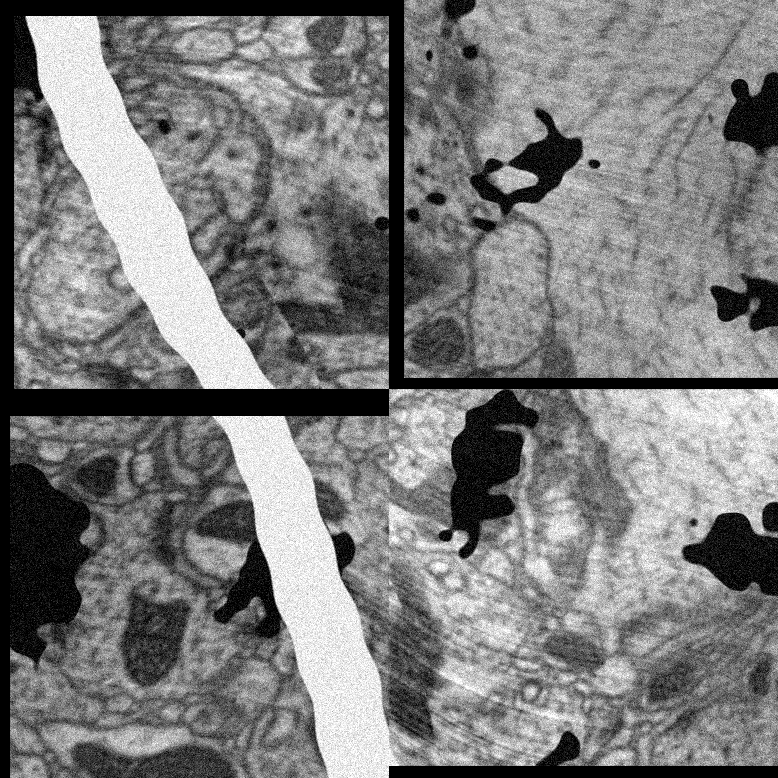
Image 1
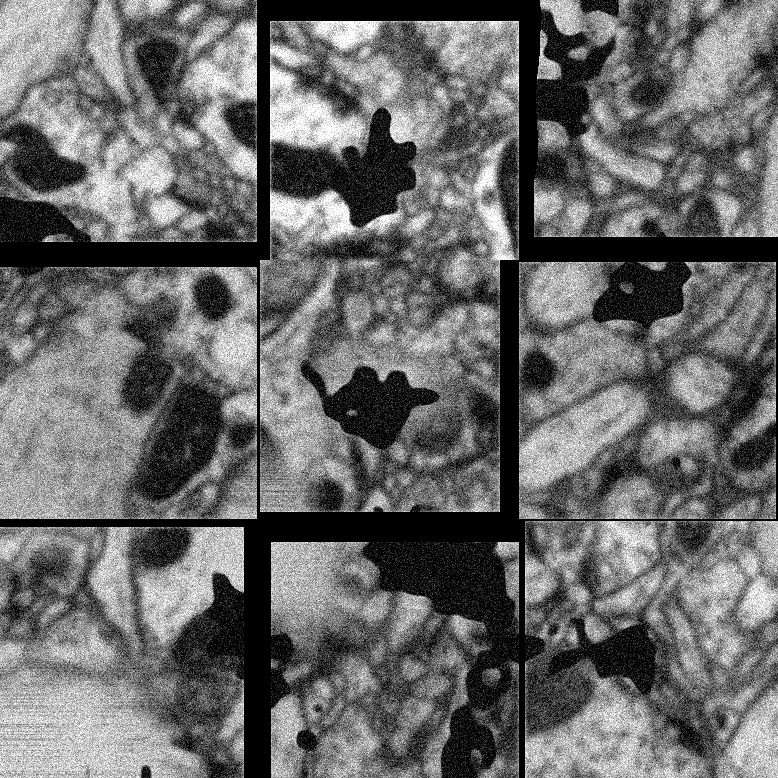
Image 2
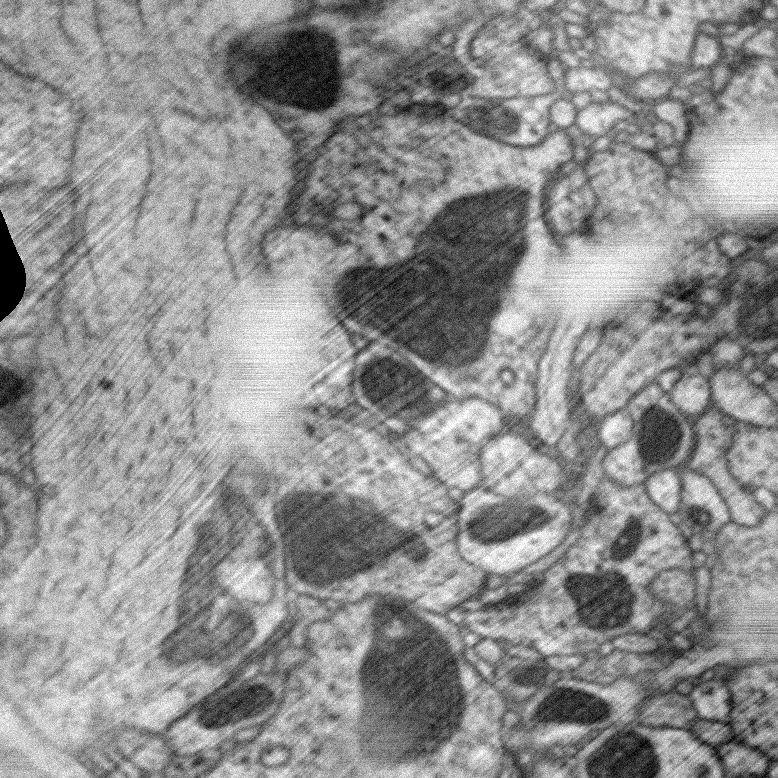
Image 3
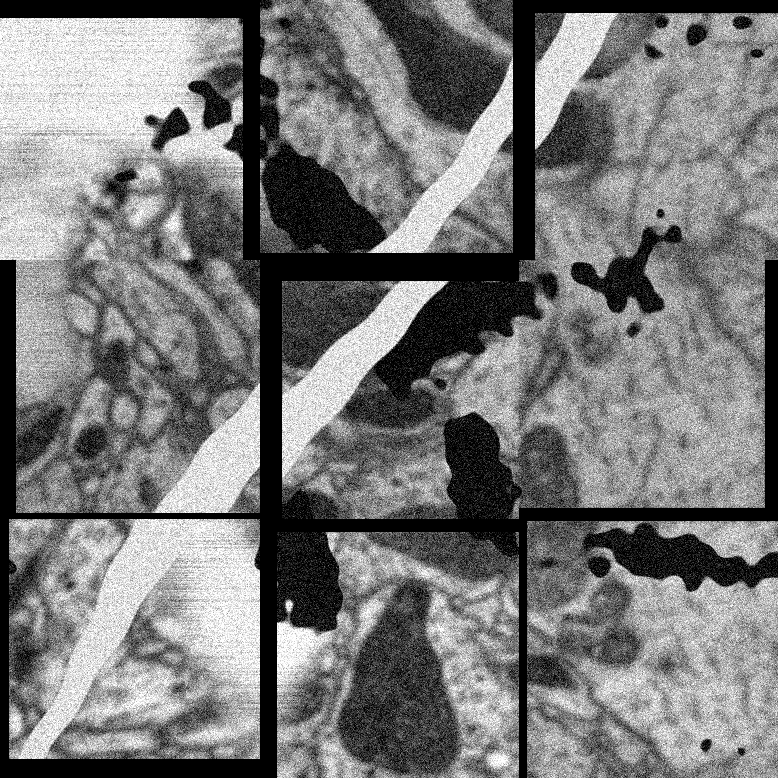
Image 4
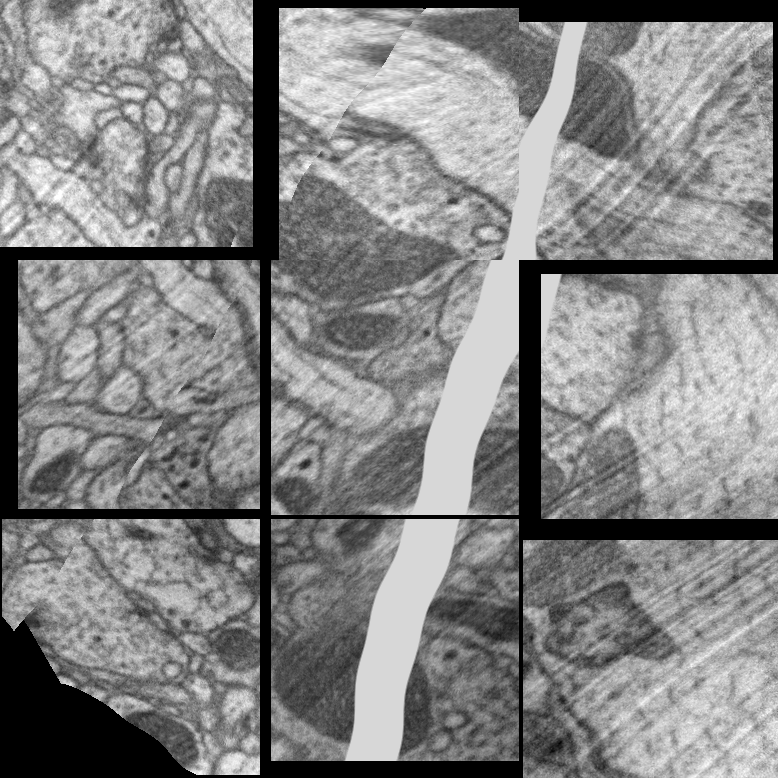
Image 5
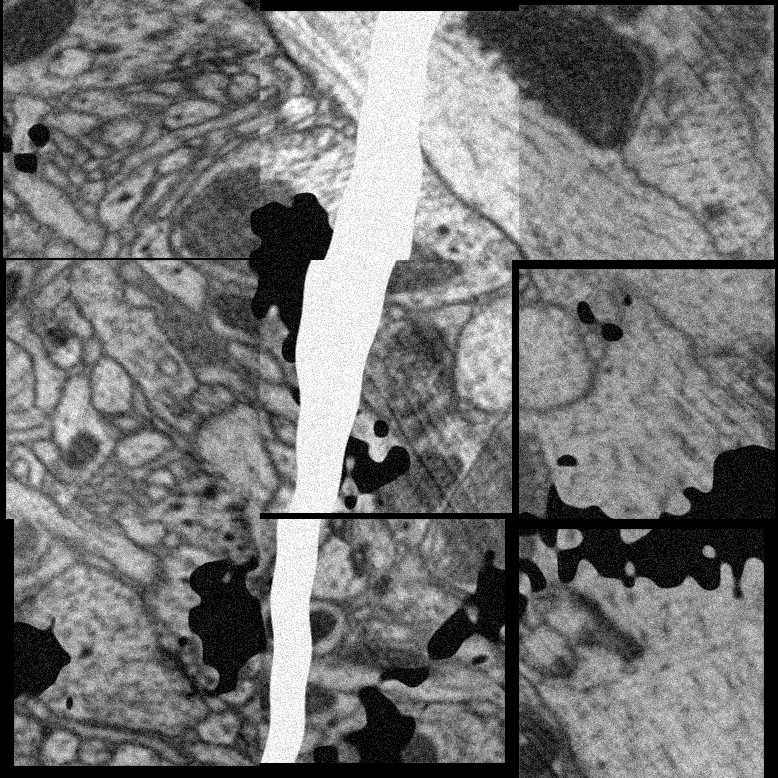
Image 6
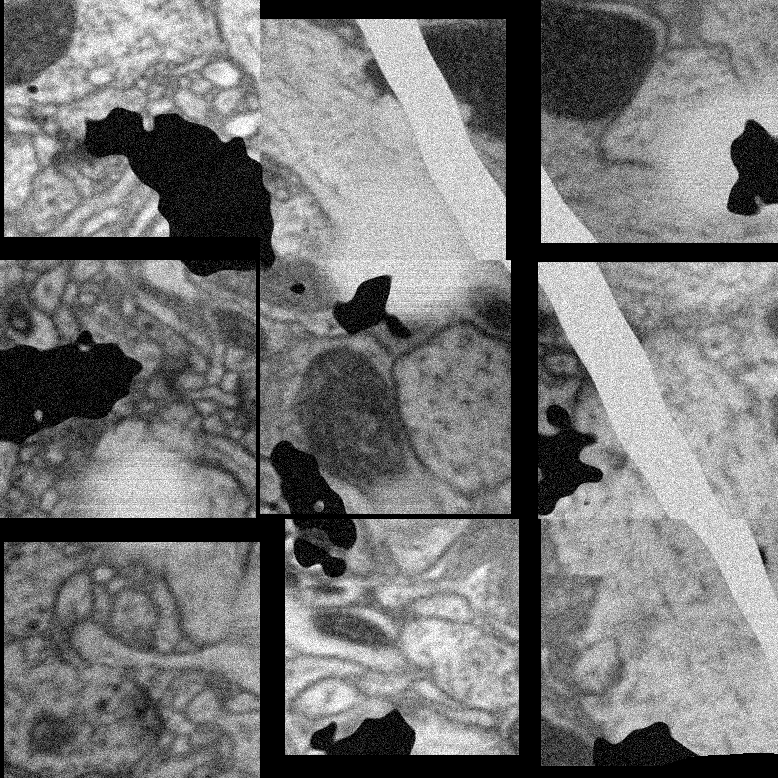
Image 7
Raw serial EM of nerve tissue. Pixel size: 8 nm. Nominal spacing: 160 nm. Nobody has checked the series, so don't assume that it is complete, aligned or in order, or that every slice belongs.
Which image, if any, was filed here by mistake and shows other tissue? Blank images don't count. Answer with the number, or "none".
2

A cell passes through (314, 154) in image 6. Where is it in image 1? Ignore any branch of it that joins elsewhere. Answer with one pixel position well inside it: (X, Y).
(359, 262)

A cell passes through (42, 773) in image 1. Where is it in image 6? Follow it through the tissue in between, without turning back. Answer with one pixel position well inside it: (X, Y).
(60, 748)

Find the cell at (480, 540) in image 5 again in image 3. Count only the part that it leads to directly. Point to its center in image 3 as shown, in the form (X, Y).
(309, 610)

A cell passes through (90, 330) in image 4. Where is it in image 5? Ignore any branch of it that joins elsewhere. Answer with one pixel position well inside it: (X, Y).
(79, 352)

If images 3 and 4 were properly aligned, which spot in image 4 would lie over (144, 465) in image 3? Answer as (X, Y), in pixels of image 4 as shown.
(657, 454)

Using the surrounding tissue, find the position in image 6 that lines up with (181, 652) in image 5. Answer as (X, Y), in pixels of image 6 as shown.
(206, 704)

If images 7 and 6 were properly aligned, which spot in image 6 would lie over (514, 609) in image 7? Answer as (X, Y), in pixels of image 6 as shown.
(454, 563)

